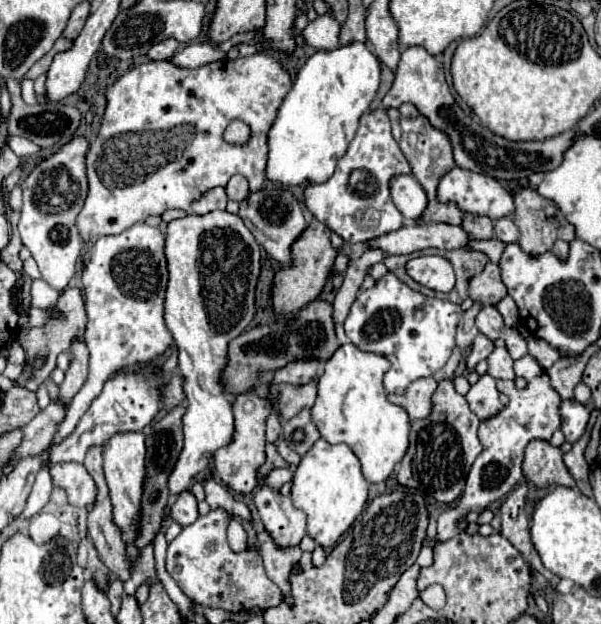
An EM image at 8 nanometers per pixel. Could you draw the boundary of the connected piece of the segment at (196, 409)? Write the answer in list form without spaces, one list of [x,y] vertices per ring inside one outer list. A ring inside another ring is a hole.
[[[213,210],[203,216],[187,214],[185,218],[171,220],[165,230],[165,258],[169,270],[169,284],[165,296],[165,324],[179,348],[179,372],[183,374],[185,380],[183,388],[187,394],[187,412],[183,416],[185,446],[167,480],[169,494],[177,496],[195,482],[195,476],[199,472],[205,470],[213,452],[231,442],[231,434],[233,434],[231,400],[223,394],[219,376],[227,364],[229,340],[245,332],[247,324],[255,316],[255,284],[259,278],[261,252],[253,234],[247,230],[247,226],[237,214],[231,214],[227,210]]]

